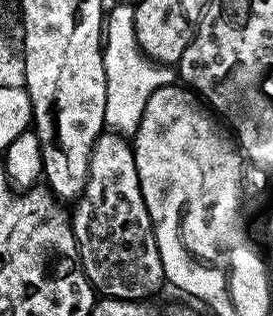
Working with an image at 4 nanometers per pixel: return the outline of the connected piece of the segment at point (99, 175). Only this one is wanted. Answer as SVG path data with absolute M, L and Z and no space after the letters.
M103 133L92 143L89 173L85 177L83 194L74 200L73 207L75 211L70 212L71 228L79 246L79 261L83 264L85 277L96 292L108 299L150 300L150 295L165 283L161 253L157 249L149 209L145 209L145 197L141 197L135 148L124 136L118 133Z

